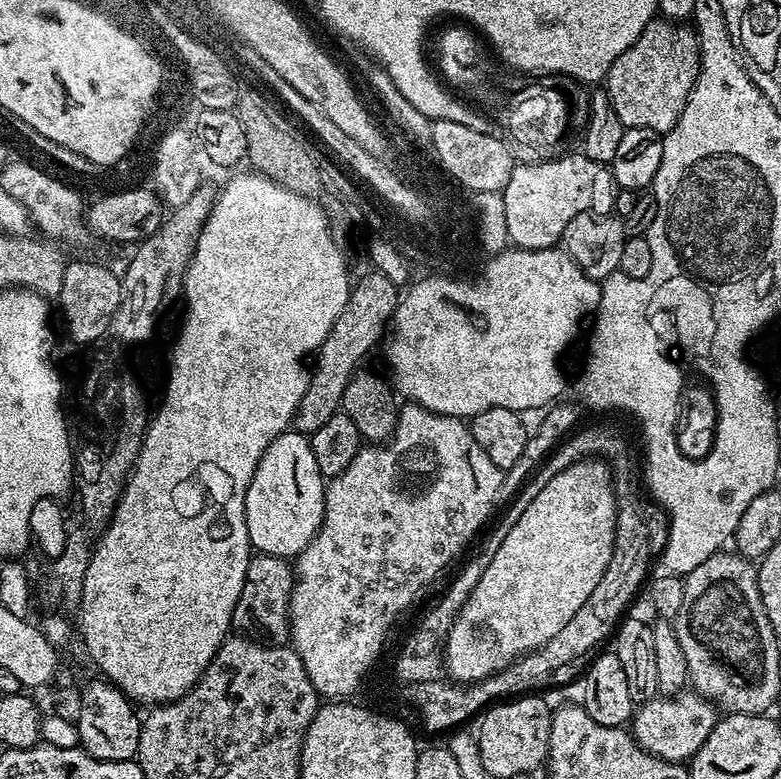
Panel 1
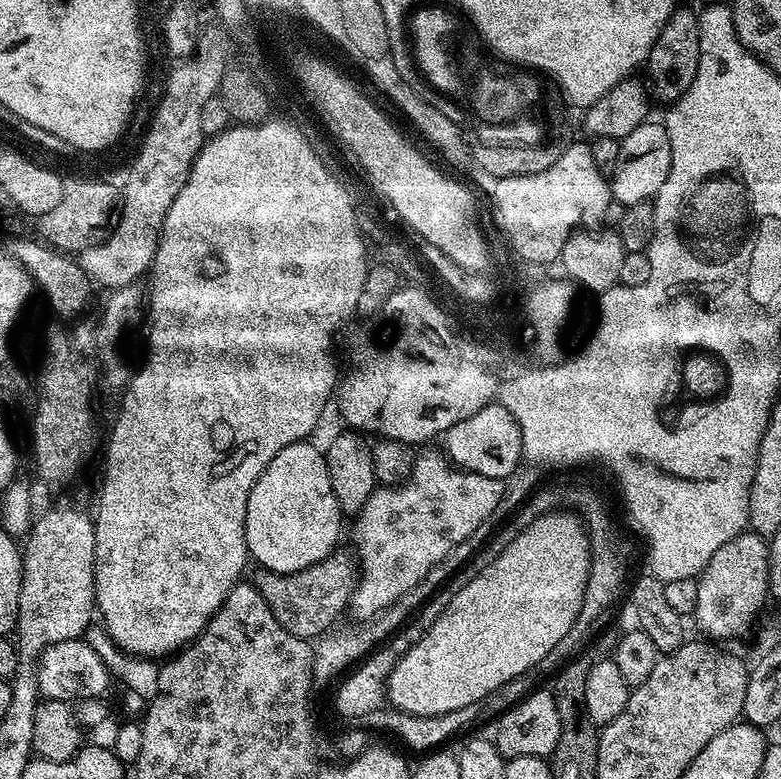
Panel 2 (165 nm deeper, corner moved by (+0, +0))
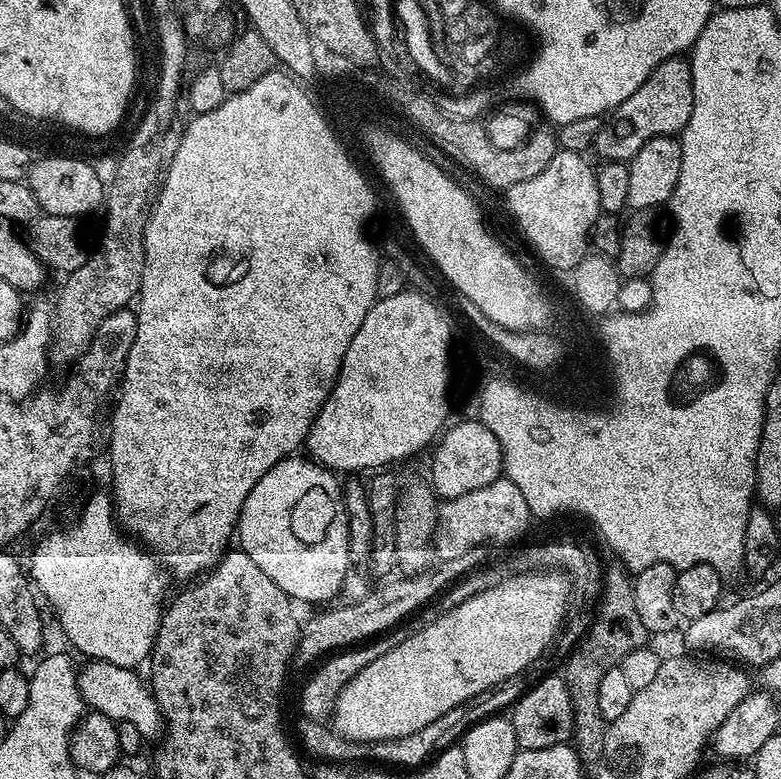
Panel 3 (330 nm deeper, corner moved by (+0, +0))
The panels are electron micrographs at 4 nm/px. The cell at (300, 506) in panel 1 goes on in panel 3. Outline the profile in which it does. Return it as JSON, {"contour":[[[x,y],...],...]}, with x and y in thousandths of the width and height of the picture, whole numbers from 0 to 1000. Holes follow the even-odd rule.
{"contour":[[[375,583],[367,585],[365,591],[357,591],[351,599],[341,603],[341,608],[335,608],[335,614],[330,614],[330,619],[325,619],[325,629],[320,629],[320,634],[315,634],[315,644],[307,656],[307,669],[302,673],[302,683],[305,684],[305,693],[307,688],[307,698],[305,698],[306,707],[320,711],[320,718],[335,730],[351,747],[356,747],[356,752],[367,765],[374,766],[375,772],[389,775],[405,775],[399,778],[410,778],[414,770],[423,770],[425,773],[434,766],[435,754],[440,750],[440,743],[448,737],[448,725],[446,723],[446,661],[440,653],[440,634],[438,630],[438,621],[431,607],[426,606],[424,601],[415,599],[414,596],[406,596],[398,588],[391,588],[384,583]]]}

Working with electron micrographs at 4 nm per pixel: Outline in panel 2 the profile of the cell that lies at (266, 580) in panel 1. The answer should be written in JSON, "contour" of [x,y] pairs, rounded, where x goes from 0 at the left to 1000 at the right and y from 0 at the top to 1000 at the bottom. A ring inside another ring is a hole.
{"contour":[[[426,707],[424,714],[408,719],[402,727],[392,727],[380,734],[329,733],[325,741],[328,756],[335,763],[341,778],[346,778],[346,788],[351,788],[355,798],[371,814],[396,824],[403,823],[426,805],[424,801],[435,784],[447,779],[458,734],[452,715],[435,707]]]}

